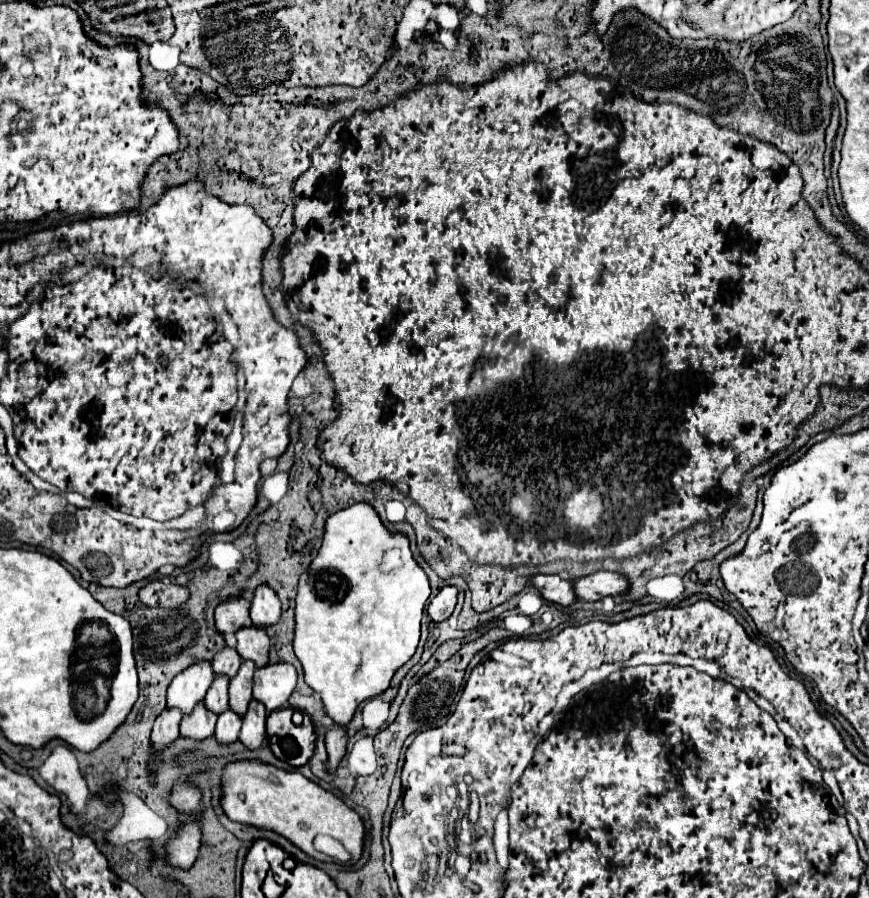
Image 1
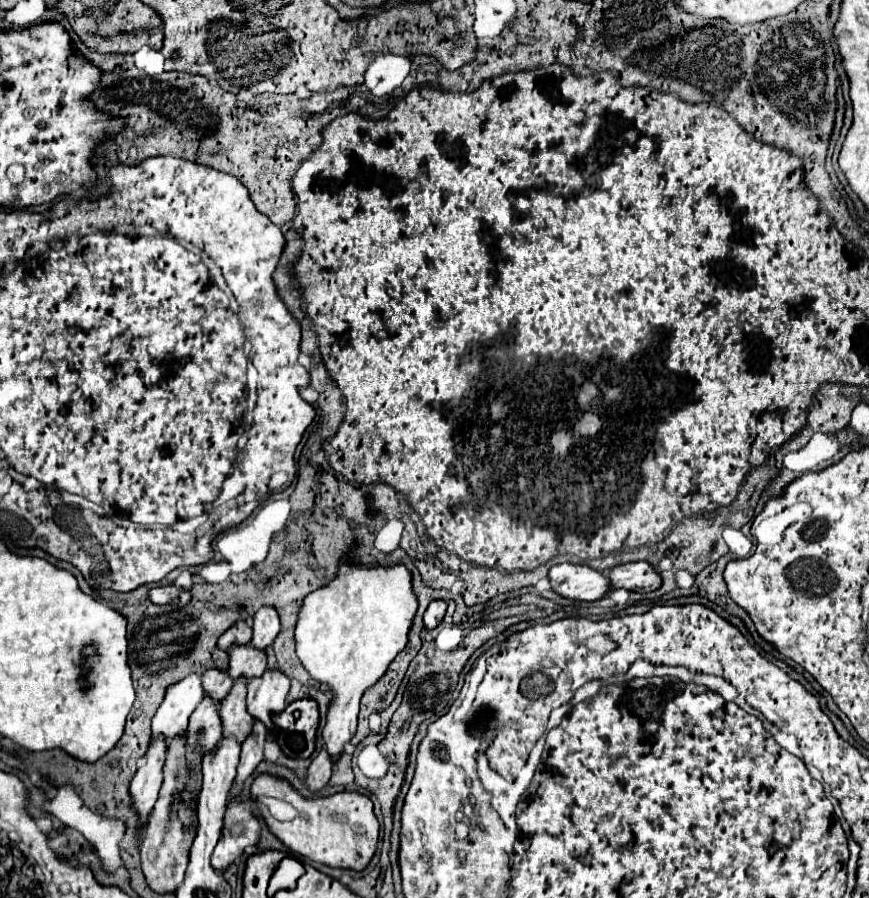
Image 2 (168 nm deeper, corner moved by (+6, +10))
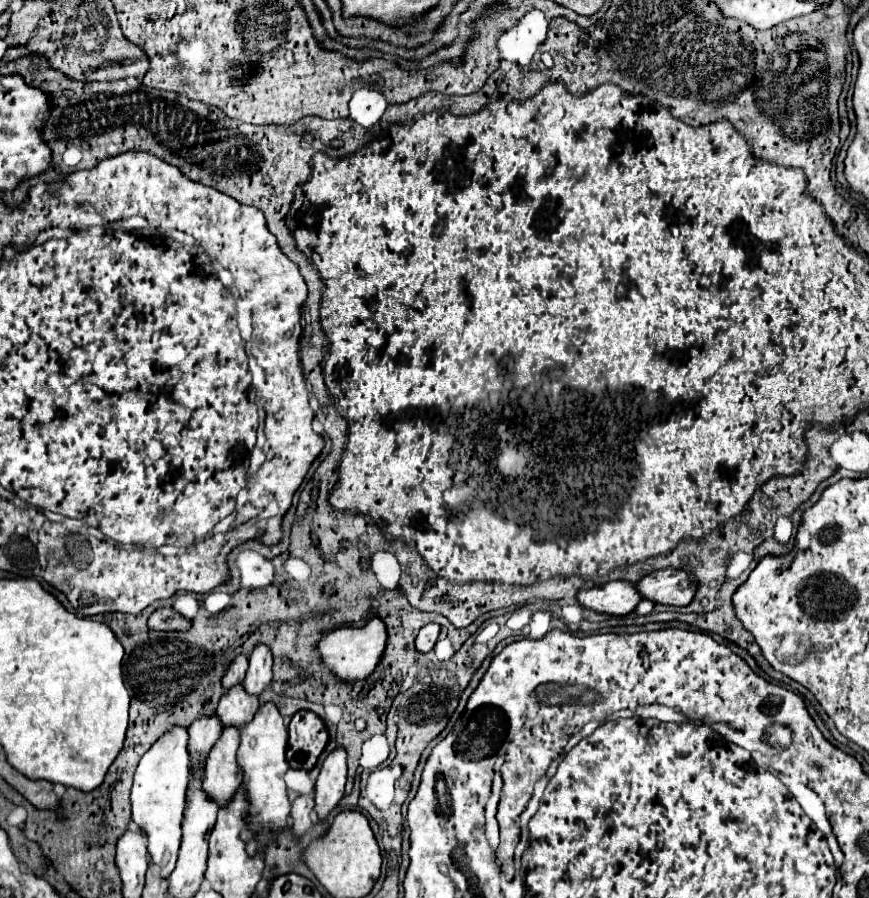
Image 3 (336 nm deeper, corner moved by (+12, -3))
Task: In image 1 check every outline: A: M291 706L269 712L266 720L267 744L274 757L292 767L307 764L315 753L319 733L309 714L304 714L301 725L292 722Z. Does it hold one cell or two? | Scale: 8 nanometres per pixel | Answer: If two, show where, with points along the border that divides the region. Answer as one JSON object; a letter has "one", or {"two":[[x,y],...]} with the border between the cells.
{"A":"one"}

